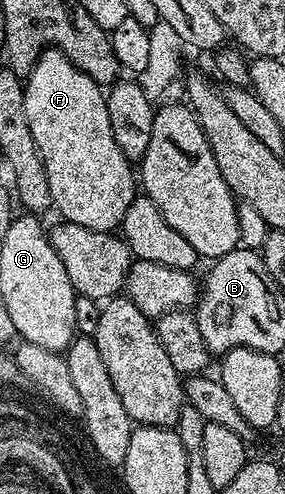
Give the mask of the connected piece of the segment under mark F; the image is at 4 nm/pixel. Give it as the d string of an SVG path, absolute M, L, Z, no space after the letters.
M48 48L36 60L31 75L25 80L23 91L25 117L29 119L29 132L33 132L37 152L49 176L49 192L54 209L59 209L63 213L60 215L73 224L82 224L97 232L118 231L129 204L133 204L137 197L137 174L121 148L117 148L117 140L113 140L104 87L81 72L60 50Z

